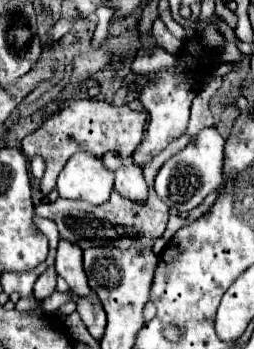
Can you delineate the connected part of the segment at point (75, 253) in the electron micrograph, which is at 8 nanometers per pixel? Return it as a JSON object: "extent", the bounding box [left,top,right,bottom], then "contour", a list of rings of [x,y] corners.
{"extent":[54,240,96,298],"contour":[[[60,240],[54,266],[58,276],[62,276],[70,284],[76,296],[96,298],[96,294],[90,290],[86,282],[86,274],[82,268],[82,250],[76,244],[70,244],[70,240]]]}

